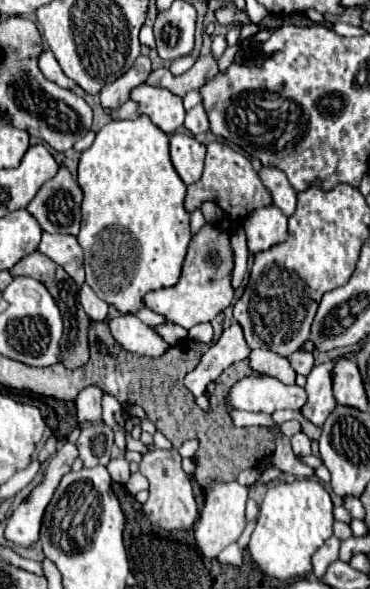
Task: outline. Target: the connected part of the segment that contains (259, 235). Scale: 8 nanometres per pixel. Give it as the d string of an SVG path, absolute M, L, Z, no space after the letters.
M275 205L261 207L243 221L243 229L249 253L255 255L287 239L287 217Z

